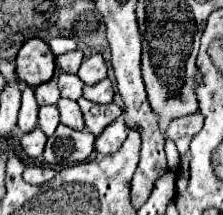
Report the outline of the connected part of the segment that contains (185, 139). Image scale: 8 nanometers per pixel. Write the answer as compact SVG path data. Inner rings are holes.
M199 111L187 117L179 117L171 121L167 129L167 139L171 139L177 145L179 155L185 155L191 139L201 131L201 127L203 127L203 115L199 115Z

